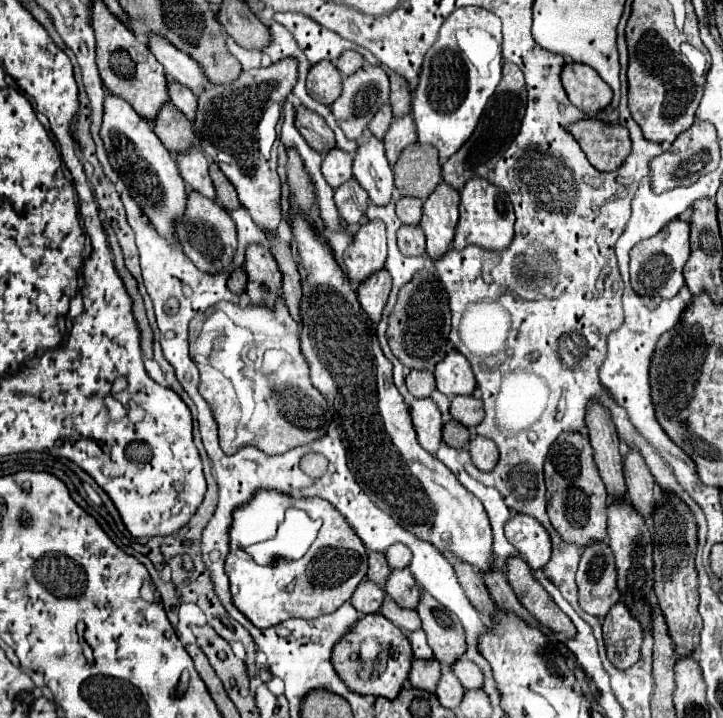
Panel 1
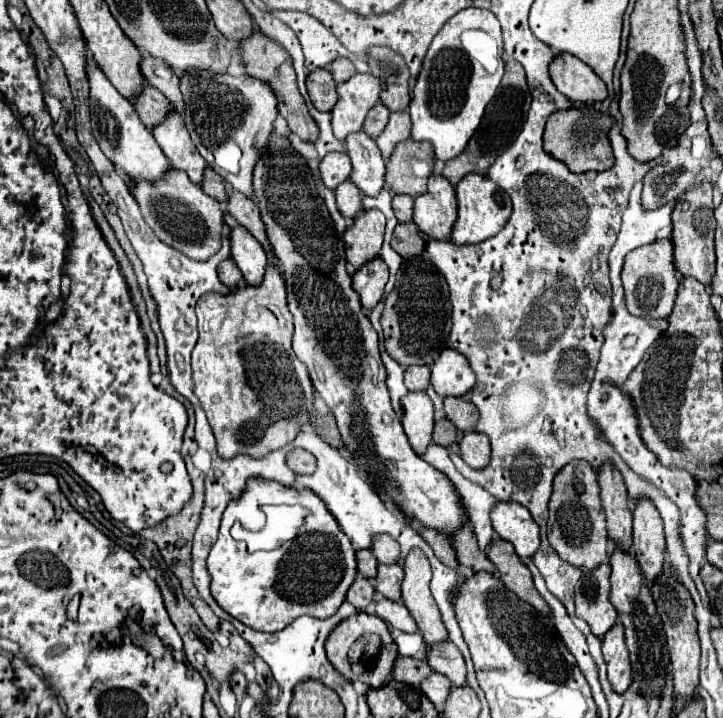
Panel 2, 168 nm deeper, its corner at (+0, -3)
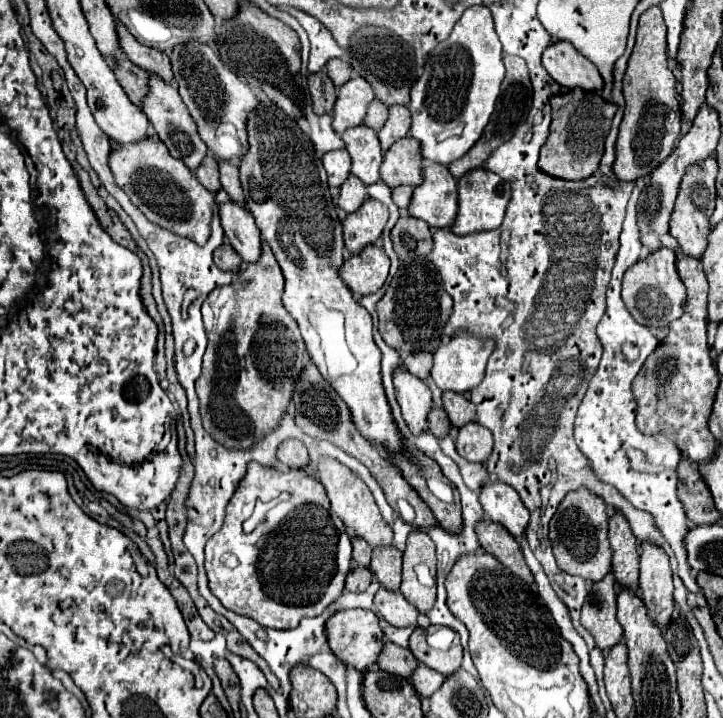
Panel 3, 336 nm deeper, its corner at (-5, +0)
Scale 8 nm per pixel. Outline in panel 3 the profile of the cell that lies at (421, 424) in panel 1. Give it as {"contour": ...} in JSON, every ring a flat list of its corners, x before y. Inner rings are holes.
{"contour":[[399,366,393,372,393,386,409,430,413,434,421,434,421,430,427,430,425,418,429,414,429,406,433,406,429,386,421,378,415,378,405,366]]}

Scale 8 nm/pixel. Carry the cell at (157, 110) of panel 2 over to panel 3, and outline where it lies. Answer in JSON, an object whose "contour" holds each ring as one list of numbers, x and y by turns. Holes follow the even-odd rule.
{"contour":[[119,58,111,62,111,68,121,84,121,88,125,90,125,94,129,96,129,100,137,106,141,106,141,98,145,98,145,90,147,90,147,72,139,66,135,66,133,62,129,62,127,58]]}

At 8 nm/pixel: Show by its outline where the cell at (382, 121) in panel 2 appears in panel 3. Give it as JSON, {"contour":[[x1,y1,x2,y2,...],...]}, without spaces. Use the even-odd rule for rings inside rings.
{"contour":[[375,98,375,100,369,104,369,108,367,108,367,116,365,116,363,124,365,124,367,128,371,128,371,130,379,132,379,130,381,130,381,126,385,124,387,114,389,114,387,106]]}

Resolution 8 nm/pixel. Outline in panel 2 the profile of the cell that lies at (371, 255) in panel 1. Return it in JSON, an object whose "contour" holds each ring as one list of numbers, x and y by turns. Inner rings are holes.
{"contour":[[370,209,358,215,354,219,354,225,346,229,344,233,346,259,354,269,364,267,368,261,380,255,380,247,384,239,384,225,386,225,386,219,382,211]]}

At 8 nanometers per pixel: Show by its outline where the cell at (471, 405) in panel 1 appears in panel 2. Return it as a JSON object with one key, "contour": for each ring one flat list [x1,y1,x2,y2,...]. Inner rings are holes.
{"contour":[[446,397,444,399,444,411,446,411,446,417,460,431,474,429,478,423,478,417,480,417,476,405,470,401,464,401,462,397]]}

